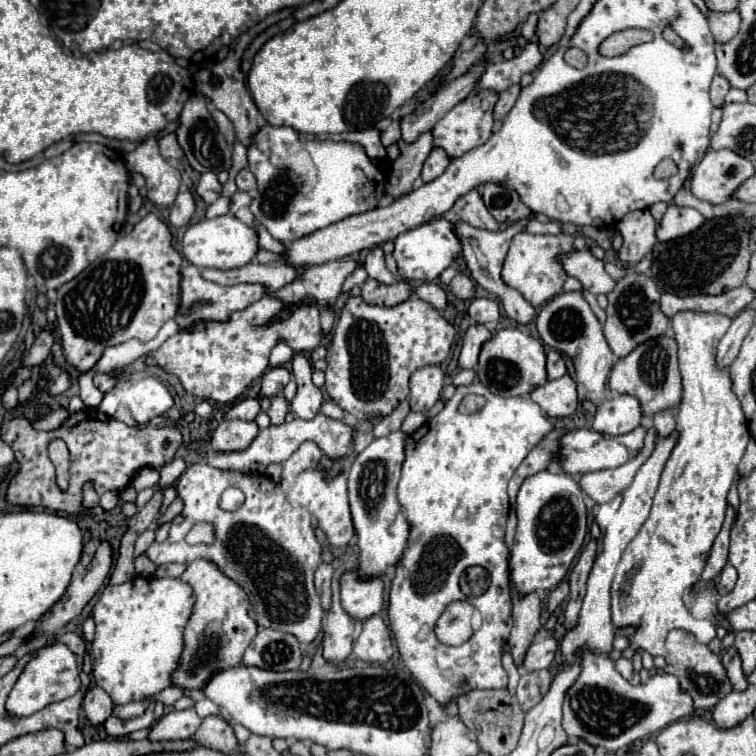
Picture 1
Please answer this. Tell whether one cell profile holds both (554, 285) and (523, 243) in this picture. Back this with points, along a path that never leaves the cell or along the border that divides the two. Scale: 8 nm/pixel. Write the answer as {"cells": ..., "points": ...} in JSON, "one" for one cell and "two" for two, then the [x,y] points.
{"cells":"one","points":[[556,282]]}

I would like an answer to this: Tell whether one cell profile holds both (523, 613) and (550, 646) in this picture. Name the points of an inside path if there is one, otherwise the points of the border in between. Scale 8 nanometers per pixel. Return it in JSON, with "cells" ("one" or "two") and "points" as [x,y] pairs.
{"cells":"two","points":[[521,669],[523,662],[525,661],[526,651],[529,651],[531,644],[533,644],[533,642],[535,642],[535,640],[543,633]]}

